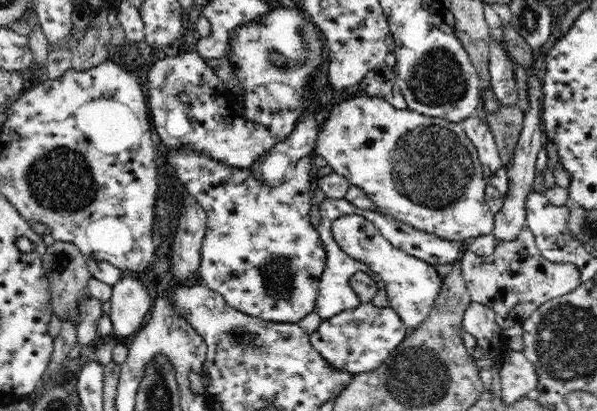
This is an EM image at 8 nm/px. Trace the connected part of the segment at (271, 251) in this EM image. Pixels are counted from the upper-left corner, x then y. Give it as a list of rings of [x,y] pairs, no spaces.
[[[189,145],[179,152],[169,152],[171,171],[206,212],[198,278],[207,288],[218,292],[227,305],[248,316],[272,323],[297,324],[315,312],[319,281],[326,267],[326,249],[318,229],[309,219],[311,195],[315,189],[313,156],[300,157],[287,180],[279,185],[269,185],[252,177],[251,166],[231,167],[231,164]]]

